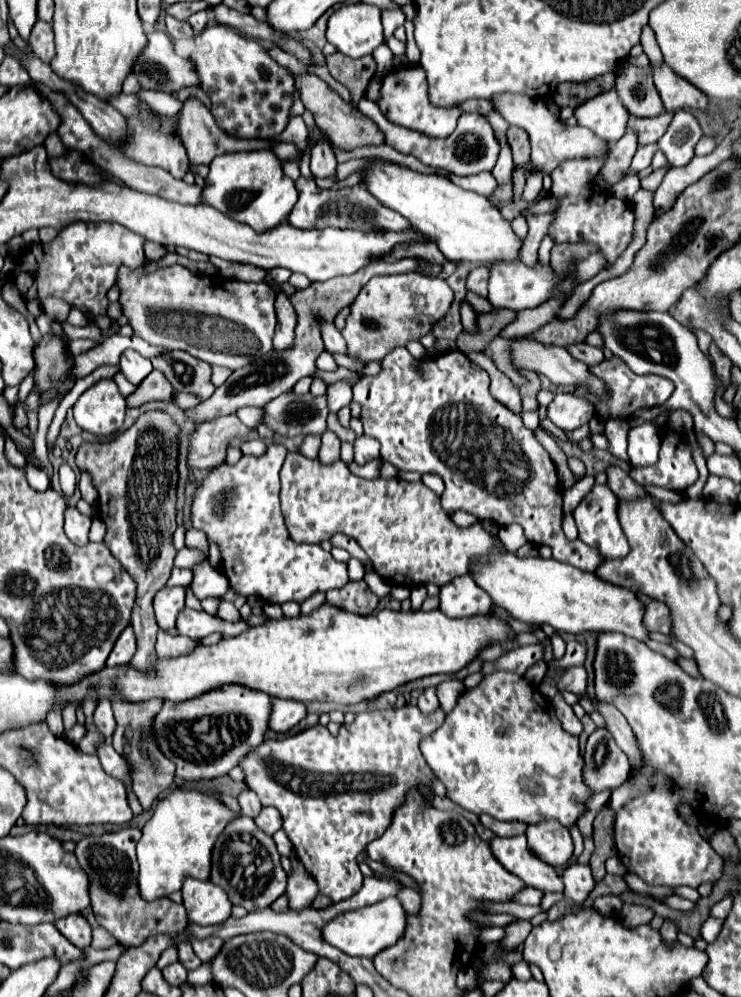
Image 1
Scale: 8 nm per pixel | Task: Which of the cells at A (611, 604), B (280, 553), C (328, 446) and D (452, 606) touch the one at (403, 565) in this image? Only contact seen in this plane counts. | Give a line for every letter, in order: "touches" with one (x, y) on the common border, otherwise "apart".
A: touches (476, 561)
B: touches (281, 511)
C: touches (326, 464)
D: touches (454, 578)

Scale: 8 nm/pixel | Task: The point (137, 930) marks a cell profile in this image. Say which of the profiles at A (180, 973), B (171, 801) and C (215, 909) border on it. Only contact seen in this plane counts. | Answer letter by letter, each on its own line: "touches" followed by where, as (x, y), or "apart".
A: apart
B: touches (137, 875)
C: touches (186, 912)

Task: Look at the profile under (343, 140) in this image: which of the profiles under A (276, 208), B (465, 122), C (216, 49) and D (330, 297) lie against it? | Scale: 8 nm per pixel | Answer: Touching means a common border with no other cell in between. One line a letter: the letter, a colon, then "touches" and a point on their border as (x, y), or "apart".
A: apart
B: touches (373, 122)
C: touches (295, 82)
D: apart

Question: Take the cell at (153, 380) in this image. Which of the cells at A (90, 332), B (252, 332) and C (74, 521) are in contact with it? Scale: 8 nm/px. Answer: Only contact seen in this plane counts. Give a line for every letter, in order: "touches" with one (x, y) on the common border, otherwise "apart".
A: apart
B: apart
C: apart

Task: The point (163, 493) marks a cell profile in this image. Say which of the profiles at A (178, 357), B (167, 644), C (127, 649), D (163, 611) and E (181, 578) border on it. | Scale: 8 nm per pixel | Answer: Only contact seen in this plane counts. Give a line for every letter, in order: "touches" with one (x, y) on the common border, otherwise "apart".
A: apart
B: touches (155, 644)
C: touches (136, 641)
D: touches (153, 608)
E: touches (169, 576)

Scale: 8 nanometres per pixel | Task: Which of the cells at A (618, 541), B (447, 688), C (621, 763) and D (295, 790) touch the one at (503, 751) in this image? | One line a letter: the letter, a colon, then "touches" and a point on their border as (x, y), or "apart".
A: apart
B: touches (456, 701)
C: touches (583, 776)
D: touches (421, 751)

